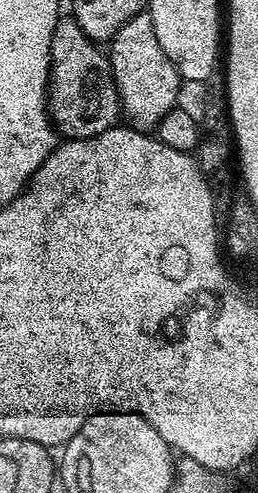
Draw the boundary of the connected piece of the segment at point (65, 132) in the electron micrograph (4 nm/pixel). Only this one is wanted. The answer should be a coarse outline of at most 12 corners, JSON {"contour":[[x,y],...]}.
{"contour":[[52,28],[48,109],[66,140],[119,125],[107,51]]}

